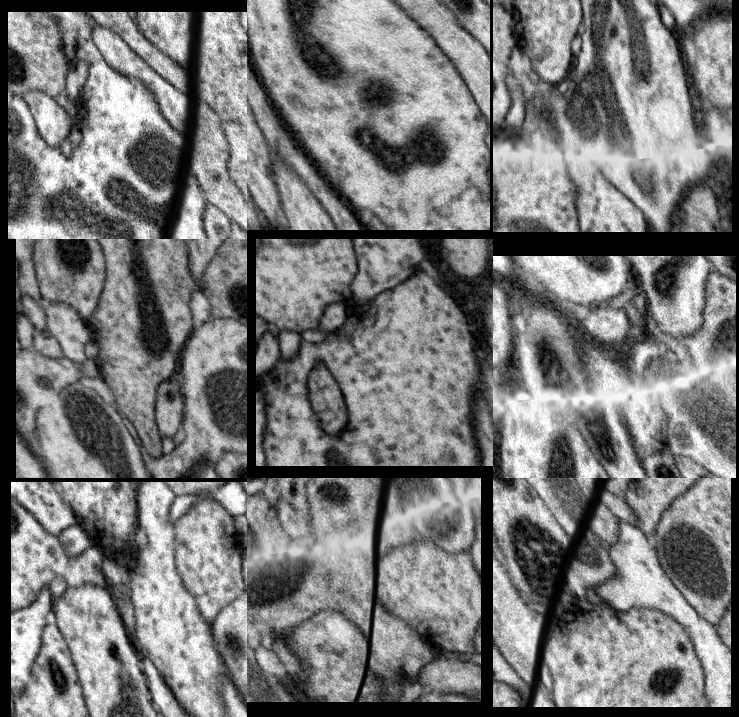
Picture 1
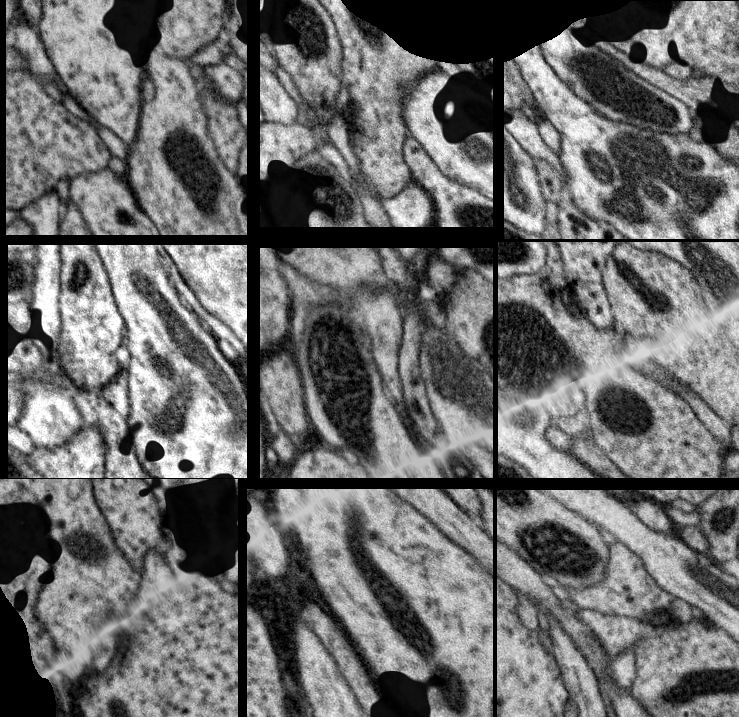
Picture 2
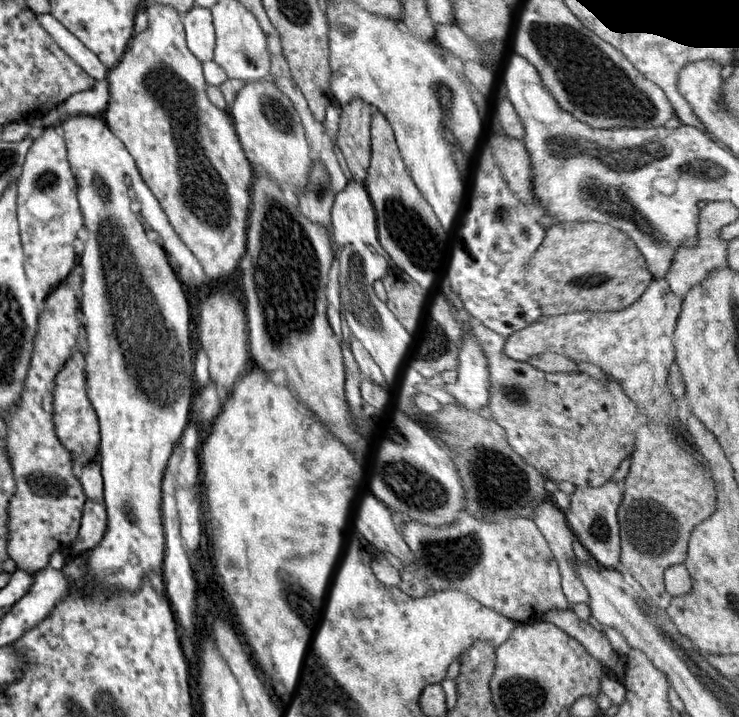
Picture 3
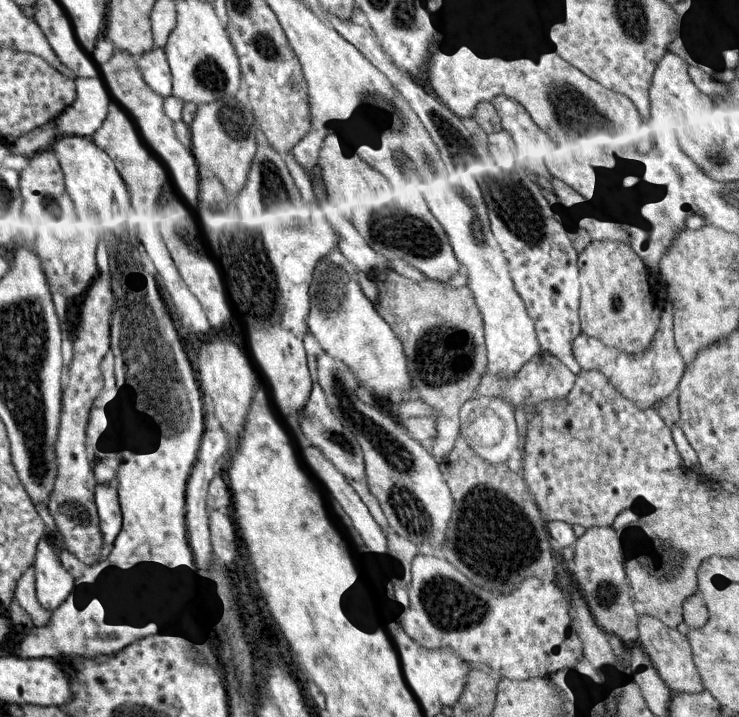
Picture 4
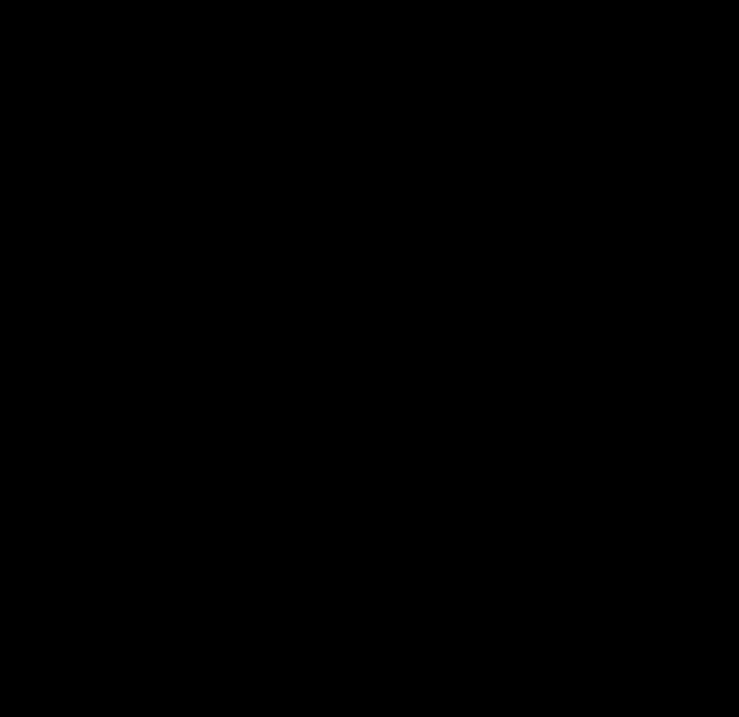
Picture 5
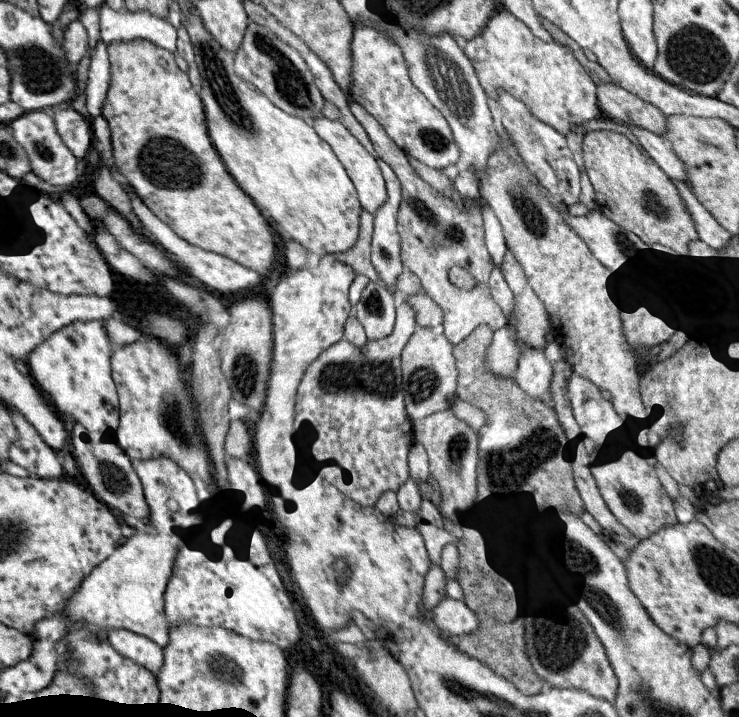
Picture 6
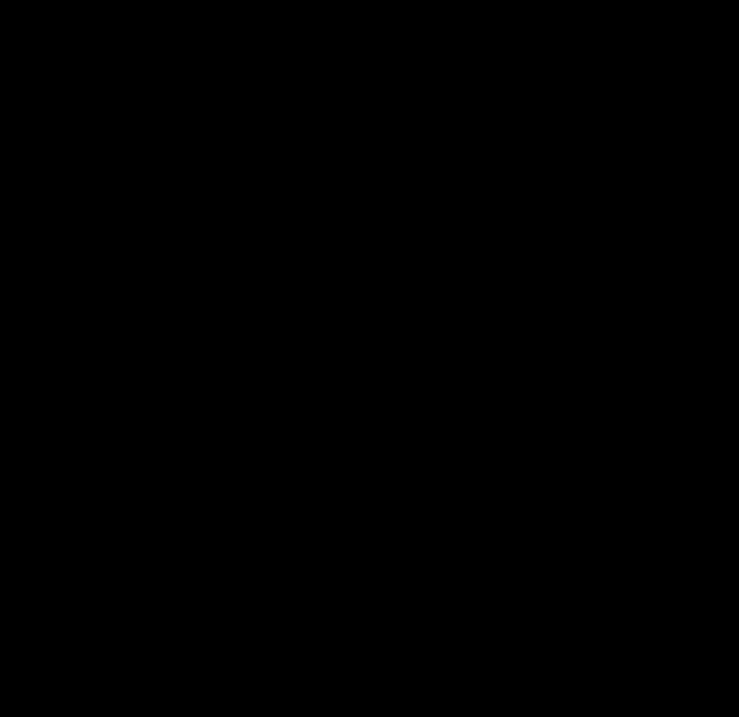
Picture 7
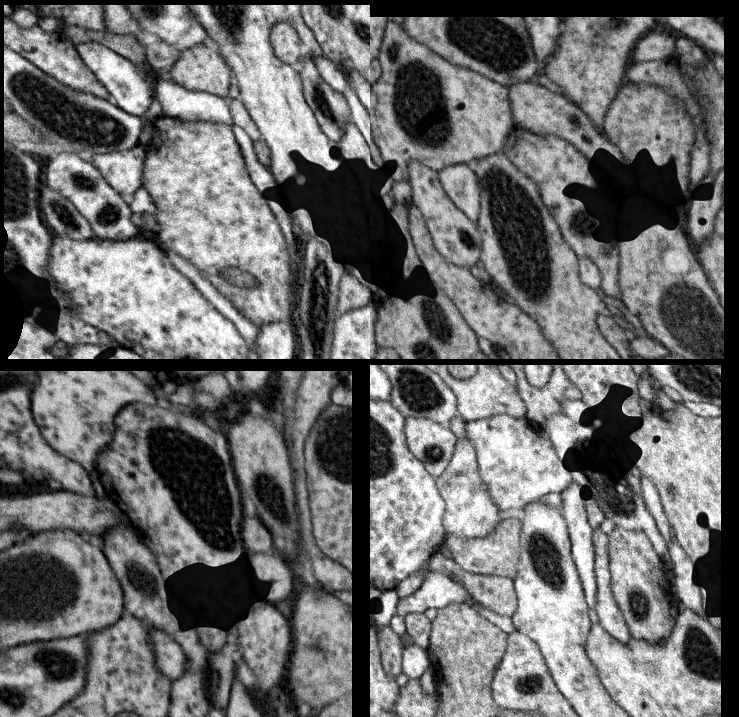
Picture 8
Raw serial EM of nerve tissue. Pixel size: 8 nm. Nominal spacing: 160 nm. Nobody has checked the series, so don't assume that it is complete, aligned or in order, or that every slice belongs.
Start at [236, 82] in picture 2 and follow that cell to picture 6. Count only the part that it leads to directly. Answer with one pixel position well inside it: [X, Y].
[116, 27]

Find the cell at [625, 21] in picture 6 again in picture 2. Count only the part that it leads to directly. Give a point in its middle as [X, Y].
[673, 195]

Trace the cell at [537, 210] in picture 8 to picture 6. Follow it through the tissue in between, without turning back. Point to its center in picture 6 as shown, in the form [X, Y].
[581, 294]

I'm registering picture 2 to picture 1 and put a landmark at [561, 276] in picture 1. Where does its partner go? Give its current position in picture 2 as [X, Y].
[343, 302]

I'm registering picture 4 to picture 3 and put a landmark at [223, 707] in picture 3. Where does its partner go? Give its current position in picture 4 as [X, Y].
[260, 704]

